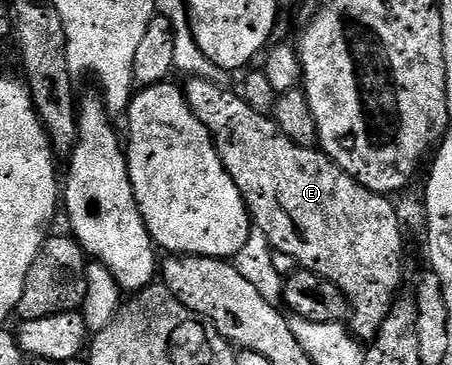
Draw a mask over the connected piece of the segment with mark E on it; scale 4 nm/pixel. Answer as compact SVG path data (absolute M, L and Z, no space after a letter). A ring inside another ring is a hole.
M189 77L186 82L184 82L183 88L187 103L191 107L191 111L195 111L195 119L199 119L199 123L203 123L203 127L207 127L207 131L212 135L213 141L221 153L223 167L231 175L235 187L239 187L239 191L245 200L245 206L249 208L252 224L259 231L263 231L263 235L267 235L270 245L280 256L282 253L283 256L298 261L301 264L298 266L302 270L314 273L331 283L335 283L335 287L339 287L345 292L351 310L351 332L353 336L362 343L372 342L373 337L379 331L379 327L383 327L383 321L389 317L389 313L393 310L393 302L399 296L397 288L401 285L401 252L405 249L405 237L401 234L401 221L397 218L397 209L389 202L392 200L388 196L372 193L367 187L360 185L355 178L344 173L330 157L326 157L324 153L316 148L305 149L299 143L287 139L287 135L283 135L283 131L279 131L279 127L273 121L272 116L247 107L247 103L242 99L240 92L233 90L232 93L229 89L220 89L220 84L217 81L208 81L206 77Z

